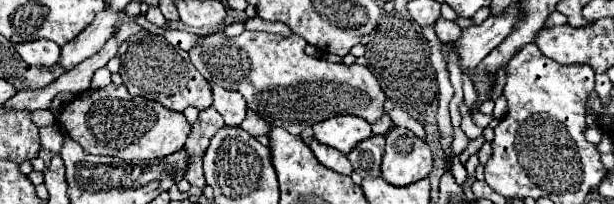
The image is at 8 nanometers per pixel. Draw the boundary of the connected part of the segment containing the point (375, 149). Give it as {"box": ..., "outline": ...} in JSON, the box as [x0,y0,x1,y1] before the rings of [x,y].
{"box":[347,135,385,177],"outline":[[[383,135],[367,137],[359,145],[355,145],[351,149],[351,153],[347,155],[351,165],[353,165],[353,171],[359,173],[361,177],[379,177],[381,175],[383,147],[385,147]]]}

